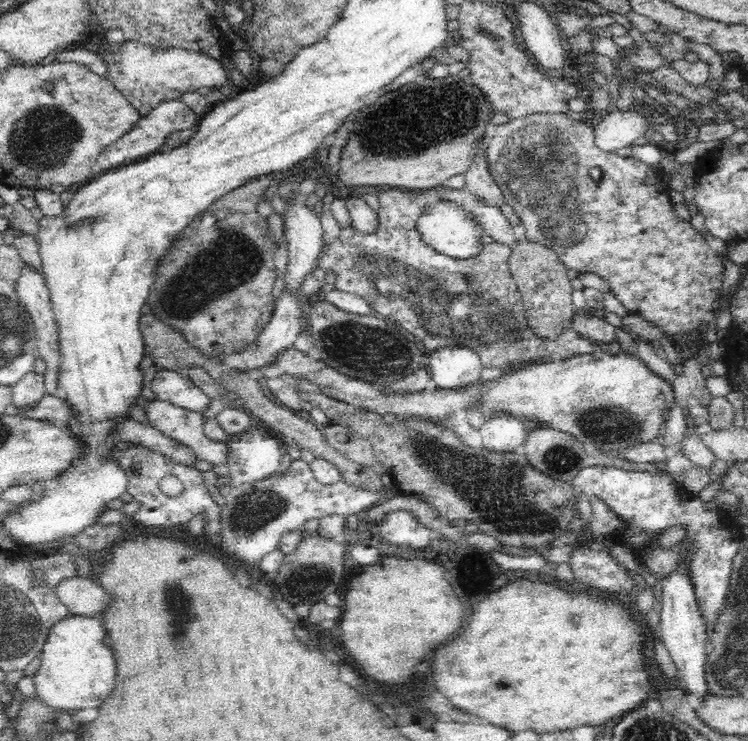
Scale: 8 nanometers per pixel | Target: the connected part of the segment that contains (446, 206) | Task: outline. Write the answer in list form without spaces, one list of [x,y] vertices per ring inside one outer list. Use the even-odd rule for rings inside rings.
[[[442,198],[440,202],[430,204],[420,216],[417,231],[420,232],[420,238],[424,240],[424,244],[436,249],[436,252],[440,254],[455,259],[468,260],[474,258],[484,246],[484,241],[482,241],[484,228],[475,222],[462,205],[454,202],[454,199]]]

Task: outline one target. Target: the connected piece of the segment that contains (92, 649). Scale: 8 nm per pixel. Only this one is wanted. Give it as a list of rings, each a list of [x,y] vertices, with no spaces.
[[[72,615],[62,618],[60,622],[52,624],[47,632],[45,643],[42,646],[40,666],[32,676],[32,682],[36,689],[37,700],[44,706],[55,710],[55,712],[68,712],[86,708],[98,708],[100,702],[108,696],[108,690],[112,690],[114,682],[114,662],[110,650],[104,646],[104,630],[100,628],[100,617],[87,617]]]

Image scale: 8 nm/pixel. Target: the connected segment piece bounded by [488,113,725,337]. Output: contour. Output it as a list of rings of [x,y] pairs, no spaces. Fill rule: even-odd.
[[[536,113],[516,121],[506,122],[498,127],[489,145],[489,161],[492,175],[506,202],[514,206],[516,215],[520,216],[521,223],[526,227],[526,235],[536,242],[544,243],[560,253],[560,259],[569,269],[577,270],[579,273],[594,273],[605,278],[610,285],[611,291],[620,299],[625,309],[632,314],[640,315],[659,327],[666,336],[678,336],[687,333],[698,326],[715,322],[712,311],[717,307],[716,300],[724,290],[725,266],[723,260],[715,253],[714,248],[708,244],[706,235],[692,227],[692,224],[677,217],[669,197],[670,186],[663,181],[661,174],[655,171],[649,164],[636,158],[620,158],[613,152],[603,150],[597,144],[594,123],[580,122],[572,114],[561,113]],[[592,170],[600,170],[600,180],[592,178]]]

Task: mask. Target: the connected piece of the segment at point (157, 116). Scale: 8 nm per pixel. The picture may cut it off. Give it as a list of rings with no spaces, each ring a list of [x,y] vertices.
[[[174,98],[172,100],[164,100],[160,104],[156,104],[148,114],[130,129],[130,132],[124,134],[120,141],[114,142],[108,146],[96,159],[95,168],[98,171],[108,170],[124,163],[143,159],[148,154],[156,153],[164,149],[164,137],[173,130],[180,130],[188,127],[195,127],[199,122],[199,118],[195,111],[182,100]]]

